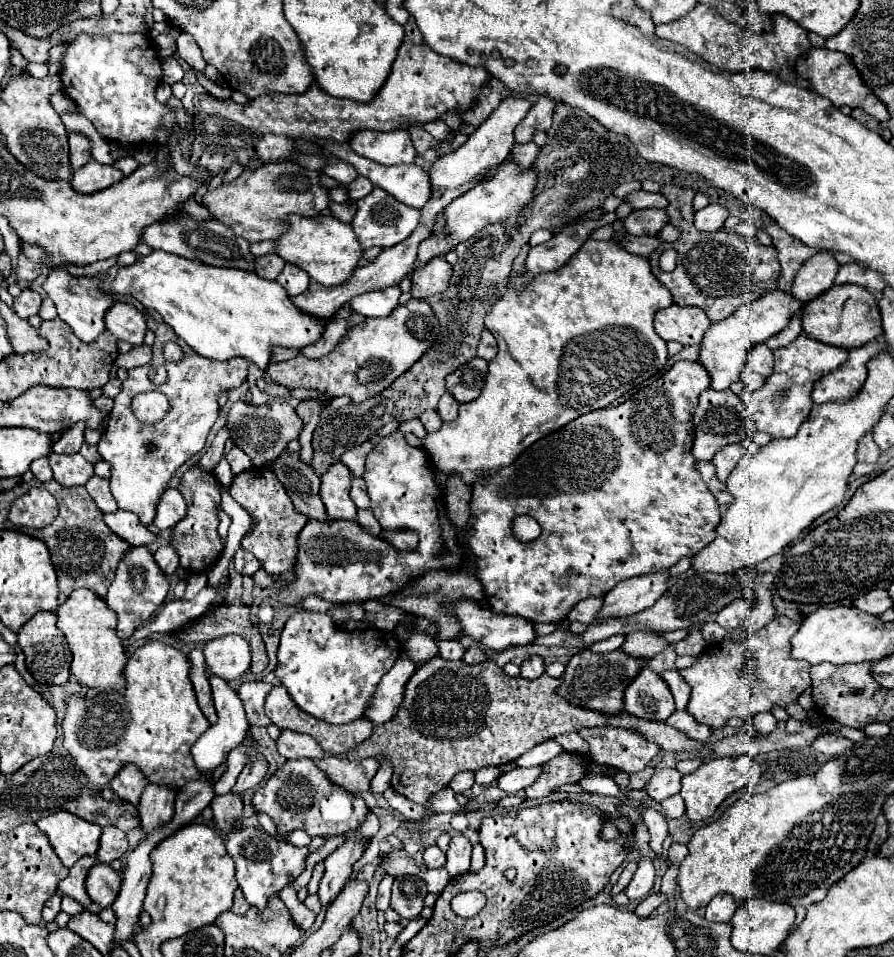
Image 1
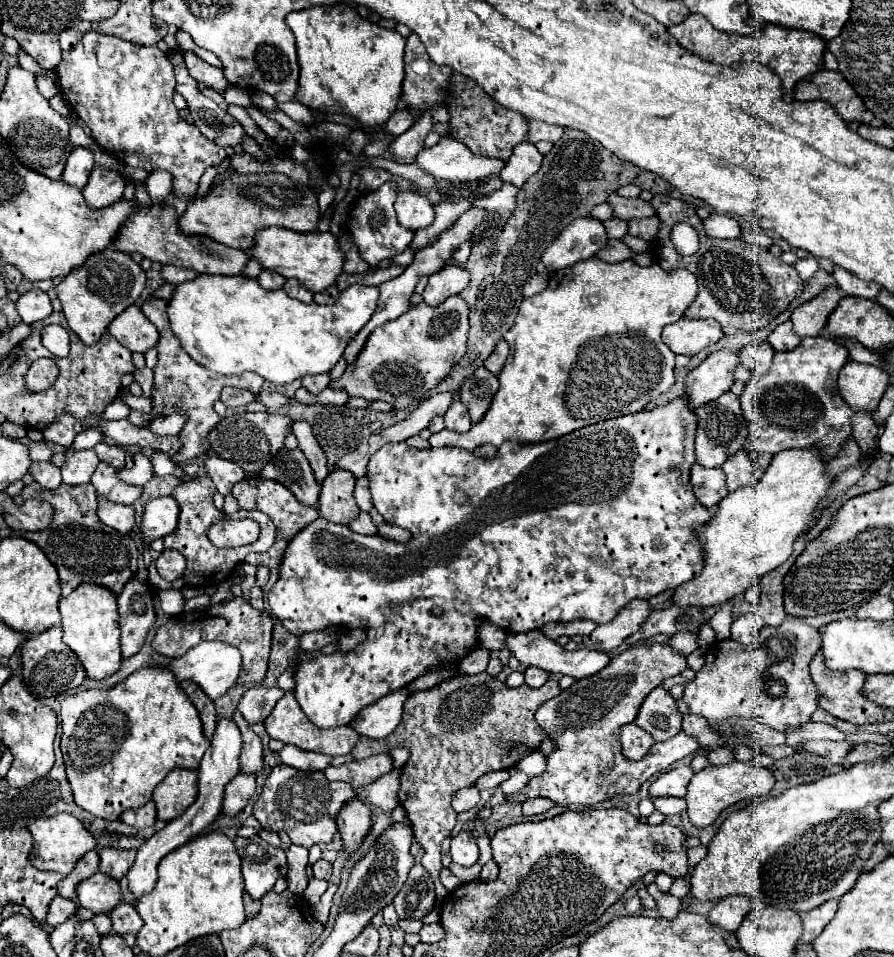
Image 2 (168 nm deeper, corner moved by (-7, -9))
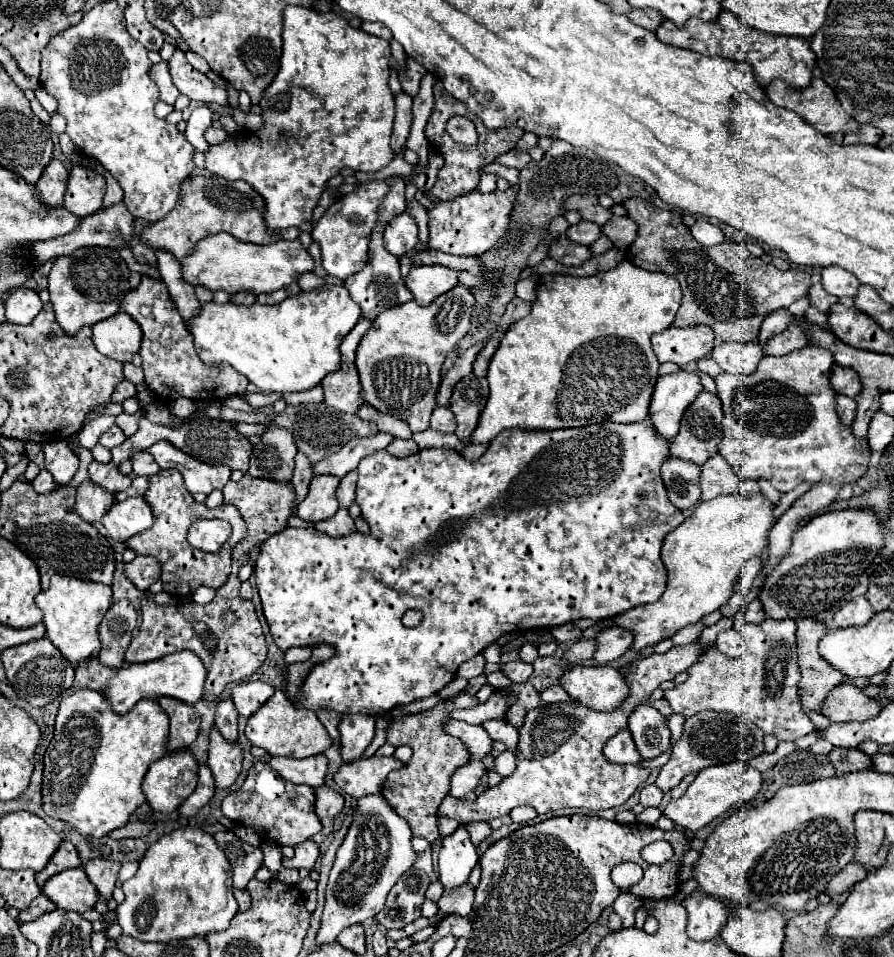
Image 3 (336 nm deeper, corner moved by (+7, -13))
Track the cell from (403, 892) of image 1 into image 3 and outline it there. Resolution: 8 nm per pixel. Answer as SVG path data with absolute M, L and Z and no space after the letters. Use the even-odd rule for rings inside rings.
M410 868L388 892L384 908L376 914L376 922L384 928L404 928L420 916L430 878L418 868Z

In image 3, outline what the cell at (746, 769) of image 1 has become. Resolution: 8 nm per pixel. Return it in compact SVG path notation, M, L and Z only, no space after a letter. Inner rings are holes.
M744 762L710 766L710 768L698 772L696 780L688 786L688 790L684 792L684 796L680 796L678 800L670 800L668 802L668 806L664 808L664 814L672 822L680 824L682 828L688 828L690 832L698 832L700 828L704 828L706 824L710 824L714 818L722 816L732 806L744 804L744 802L750 802L752 798L756 798L756 794L760 792L760 786L762 786L760 772L754 770L754 768L750 768Z

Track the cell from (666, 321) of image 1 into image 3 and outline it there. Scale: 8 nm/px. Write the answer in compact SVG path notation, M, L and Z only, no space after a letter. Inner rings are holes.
M704 324L690 328L670 326L652 336L652 348L660 362L676 362L678 366L686 366L692 360L710 356L714 348L714 332Z

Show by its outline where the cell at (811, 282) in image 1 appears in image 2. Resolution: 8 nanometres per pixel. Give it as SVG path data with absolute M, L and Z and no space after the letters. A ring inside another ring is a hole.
M826 288L822 294L818 294L814 300L802 304L792 312L794 332L800 338L806 336L820 336L828 316L834 312L842 298L842 292L838 288Z

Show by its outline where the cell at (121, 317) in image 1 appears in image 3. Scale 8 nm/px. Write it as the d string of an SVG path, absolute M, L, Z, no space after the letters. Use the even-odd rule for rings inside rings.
M118 312L92 326L94 346L104 356L120 362L132 362L132 356L140 350L140 340L140 326L124 312Z

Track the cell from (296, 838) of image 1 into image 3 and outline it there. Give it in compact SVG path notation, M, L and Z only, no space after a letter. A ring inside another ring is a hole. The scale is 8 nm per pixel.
M308 840L304 844L298 844L294 850L296 850L296 856L294 858L282 858L283 866L286 866L286 868L296 868L296 870L302 870L302 868L312 870L314 868L314 862L316 862L316 858L320 854L318 852L318 846L312 840Z

